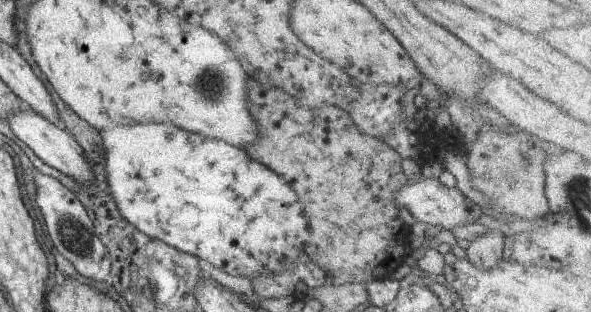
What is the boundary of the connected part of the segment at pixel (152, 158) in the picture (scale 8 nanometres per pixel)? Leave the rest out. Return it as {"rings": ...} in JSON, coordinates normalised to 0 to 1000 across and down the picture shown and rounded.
{"rings":[[[234,394],[234,401],[198,401],[196,407],[168,420],[173,439],[173,465],[178,487],[178,554],[183,580],[183,599],[193,651],[203,689],[213,708],[228,721],[239,744],[247,747],[250,760],[271,766],[284,785],[332,817],[335,827],[349,830],[362,856],[398,881],[399,888],[416,888],[433,894],[433,888],[450,888],[459,881],[474,881],[484,869],[494,869],[499,856],[504,824],[521,795],[521,772],[526,766],[526,740],[521,734],[519,702],[516,696],[514,663],[504,647],[503,622],[496,612],[494,596],[486,577],[469,558],[465,548],[453,542],[443,519],[426,510],[409,474],[389,465],[382,452],[369,452],[357,439],[342,439],[330,426],[318,426],[311,413],[301,413],[294,401],[281,394]]]}

